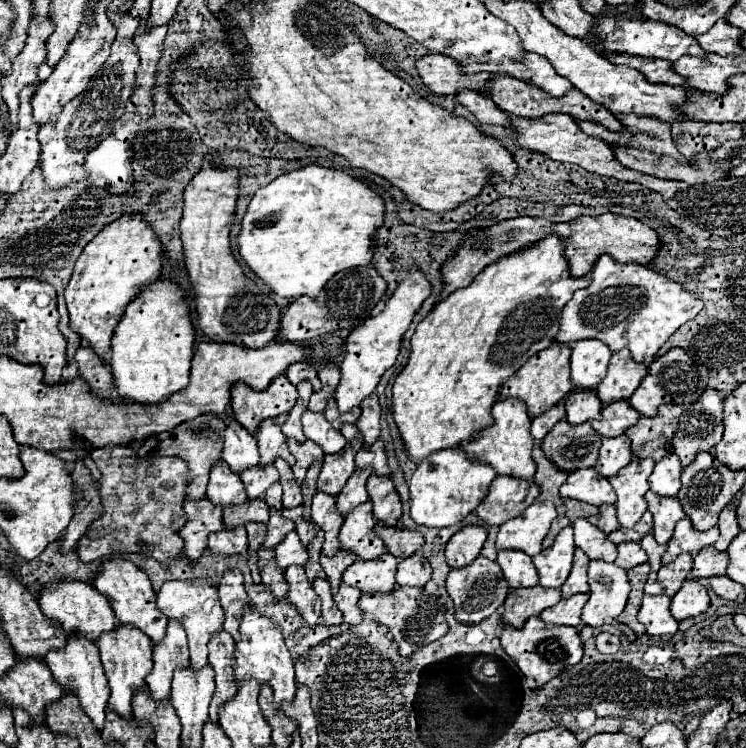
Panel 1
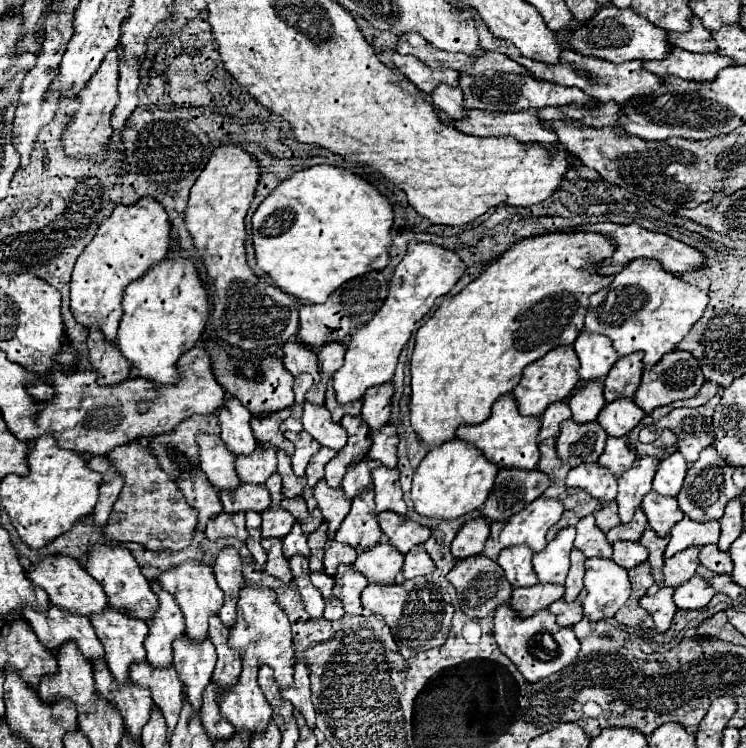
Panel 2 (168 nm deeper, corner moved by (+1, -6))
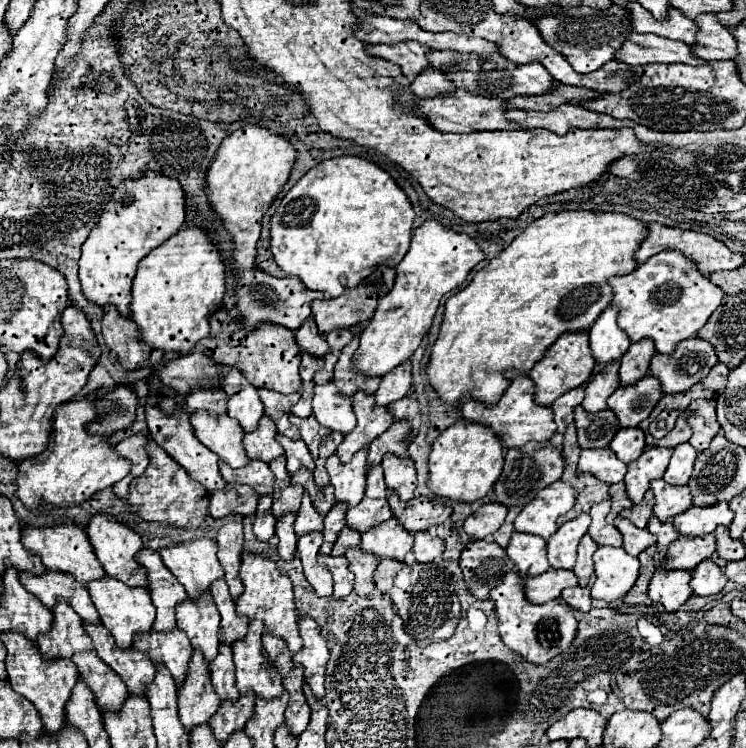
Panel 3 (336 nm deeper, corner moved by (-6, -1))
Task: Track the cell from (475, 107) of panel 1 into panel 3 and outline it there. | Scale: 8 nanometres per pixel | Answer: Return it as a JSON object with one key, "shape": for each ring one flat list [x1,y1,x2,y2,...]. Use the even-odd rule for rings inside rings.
{"shape":[[425,67,421,75,415,77,415,81,409,85,409,89,417,97,431,97,431,95,443,95,443,91,453,91,455,85,439,71]]}

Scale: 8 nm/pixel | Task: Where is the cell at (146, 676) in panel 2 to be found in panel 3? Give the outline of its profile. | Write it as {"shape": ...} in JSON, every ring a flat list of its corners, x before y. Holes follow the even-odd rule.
{"shape":[[175,627,169,633,159,633,153,629,147,633,139,633,133,643,133,649,147,653,153,663,163,663,171,671,177,685,183,683,187,673,187,663,193,651,185,631]]}

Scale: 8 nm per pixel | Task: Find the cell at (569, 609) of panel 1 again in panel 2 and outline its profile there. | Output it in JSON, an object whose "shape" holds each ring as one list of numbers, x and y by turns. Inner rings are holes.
{"shape":[[584,592,582,596,578,596,578,600,570,604,564,600,556,600,548,610,556,616,556,622,560,626,574,626,576,622,582,620,582,600,584,600]]}

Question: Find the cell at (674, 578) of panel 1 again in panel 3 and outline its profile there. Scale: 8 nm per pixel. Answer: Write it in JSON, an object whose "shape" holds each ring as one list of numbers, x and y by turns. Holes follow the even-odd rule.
{"shape":[[699,535,699,537,679,537,669,545,667,569,695,569,703,559,711,557,715,551,715,535]]}

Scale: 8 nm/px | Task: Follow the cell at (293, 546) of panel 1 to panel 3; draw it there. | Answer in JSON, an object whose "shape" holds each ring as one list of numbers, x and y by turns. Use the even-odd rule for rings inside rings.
{"shape":[[305,493,301,509,297,511,297,519,295,519,295,533,305,535,305,533,311,533,311,531,321,531,321,529,323,529,323,515,317,513,309,495]]}

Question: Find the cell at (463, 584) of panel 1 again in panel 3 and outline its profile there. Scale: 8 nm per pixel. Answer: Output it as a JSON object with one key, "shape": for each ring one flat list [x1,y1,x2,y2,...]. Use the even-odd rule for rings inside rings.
{"shape":[[485,539,467,543,459,565,463,569,469,591,477,599,487,599,489,591,499,583,499,579,515,567,503,547]]}

